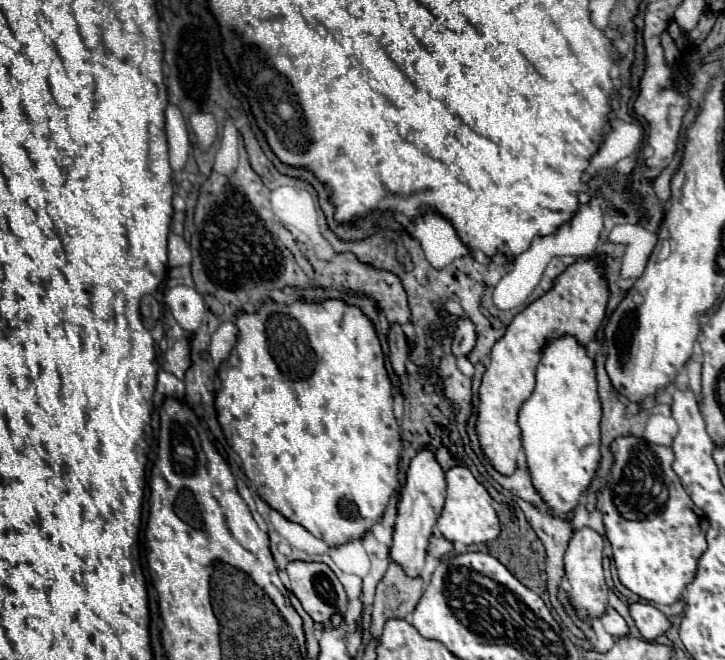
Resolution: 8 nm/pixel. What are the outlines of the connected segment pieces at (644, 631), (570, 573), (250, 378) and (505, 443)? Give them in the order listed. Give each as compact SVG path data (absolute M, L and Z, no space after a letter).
M632 602L628 606L628 610L630 610L630 616L634 618L640 634L646 640L656 640L670 626L670 620L648 602Z
M584 526L572 534L568 548L566 548L566 554L564 554L566 578L572 586L570 600L584 620L592 620L594 616L604 614L604 610L608 606L608 598L606 598L608 586L606 586L604 570L602 570L602 550L604 550L604 538L596 530L592 530L590 526Z
M300 298L292 304L276 304L276 302L262 304L260 310L254 314L242 312L236 318L236 326L238 326L236 345L230 352L228 360L222 362L218 368L218 378L220 378L222 386L216 392L214 406L216 406L218 422L224 430L228 444L242 460L244 474L256 486L262 500L266 500L282 516L290 518L292 522L302 524L310 534L324 540L328 546L340 546L348 540L362 538L382 518L388 498L390 498L392 490L398 486L396 474L398 474L398 458L400 458L400 450L402 450L400 430L398 430L398 422L394 416L392 382L390 382L386 366L384 366L382 346L380 346L380 340L378 340L372 320L358 306L348 306L346 302L336 300L336 298L328 298L322 304L306 302L304 298Z
M604 256L574 262L554 280L552 288L544 296L516 314L506 334L494 344L490 364L480 386L476 422L480 444L494 470L512 474L518 464L518 452L522 448L522 436L518 434L518 410L534 392L536 366L544 346L564 334L572 334L580 344L588 344L604 320L608 296L610 292L604 276Z

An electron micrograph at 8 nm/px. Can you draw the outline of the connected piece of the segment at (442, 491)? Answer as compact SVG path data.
M424 446L410 462L406 472L406 484L402 488L396 524L394 524L394 542L390 548L390 556L398 562L408 576L420 576L424 568L424 556L428 550L428 538L434 532L434 524L442 512L446 498L446 474L440 462L434 458L434 452Z

